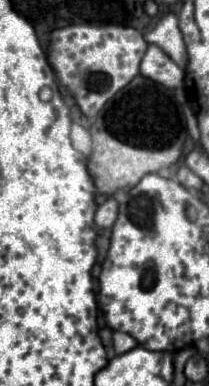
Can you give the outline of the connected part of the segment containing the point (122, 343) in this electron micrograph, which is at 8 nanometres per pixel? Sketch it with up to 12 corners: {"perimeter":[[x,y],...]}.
{"perimeter":[[114,331],[116,353],[126,353],[138,345],[128,333]]}

